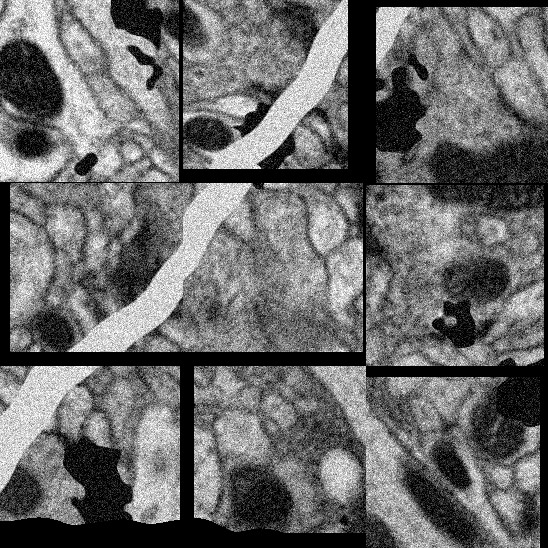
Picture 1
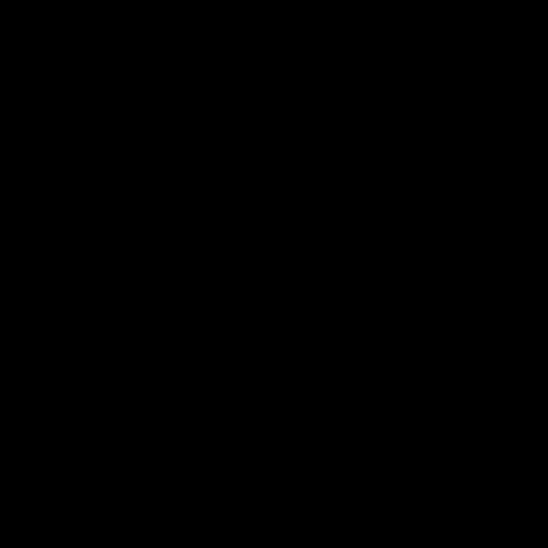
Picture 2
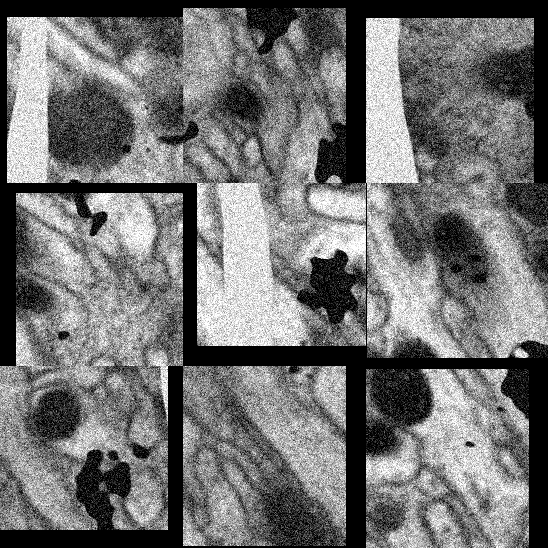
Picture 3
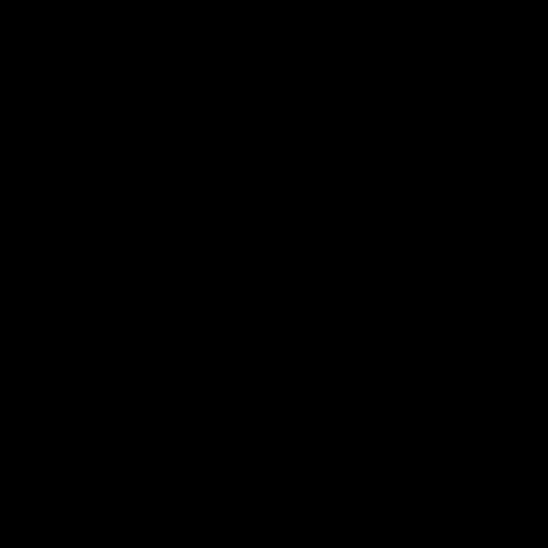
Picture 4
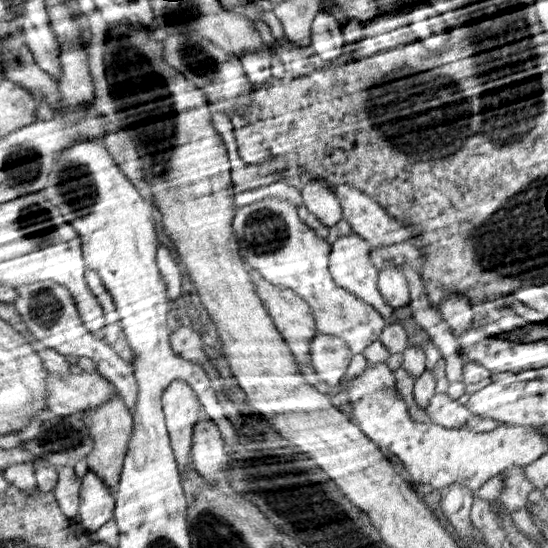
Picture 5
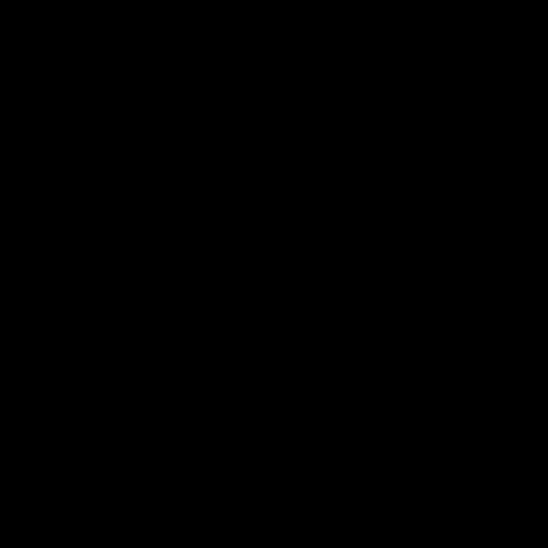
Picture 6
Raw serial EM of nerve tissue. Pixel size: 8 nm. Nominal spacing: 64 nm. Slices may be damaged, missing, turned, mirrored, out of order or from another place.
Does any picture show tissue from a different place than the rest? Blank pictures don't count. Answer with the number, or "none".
none

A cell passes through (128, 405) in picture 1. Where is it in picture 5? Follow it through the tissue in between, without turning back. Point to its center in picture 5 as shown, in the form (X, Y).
(111, 427)

